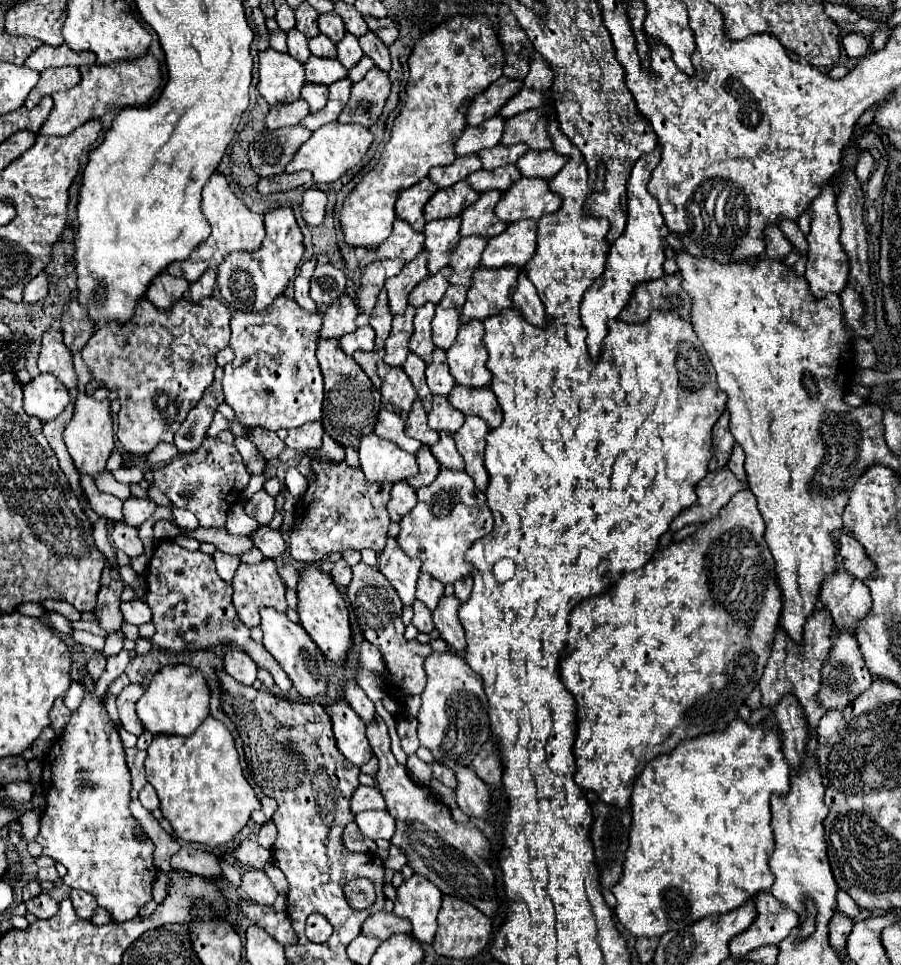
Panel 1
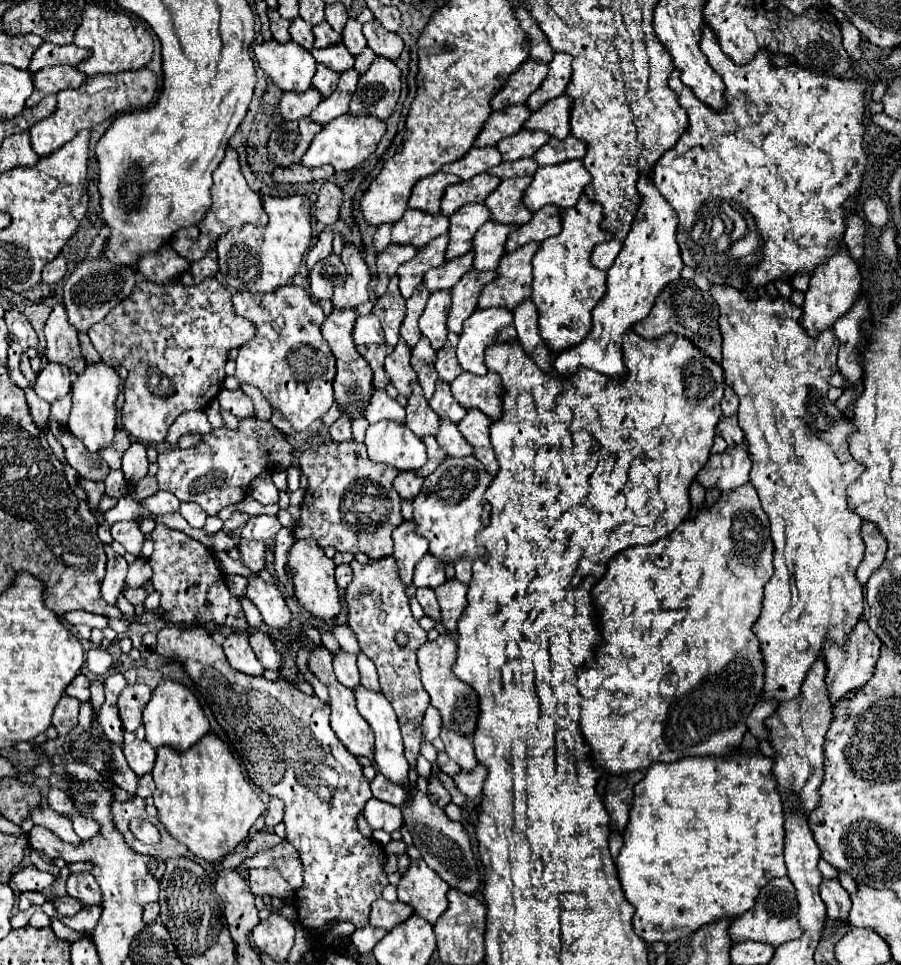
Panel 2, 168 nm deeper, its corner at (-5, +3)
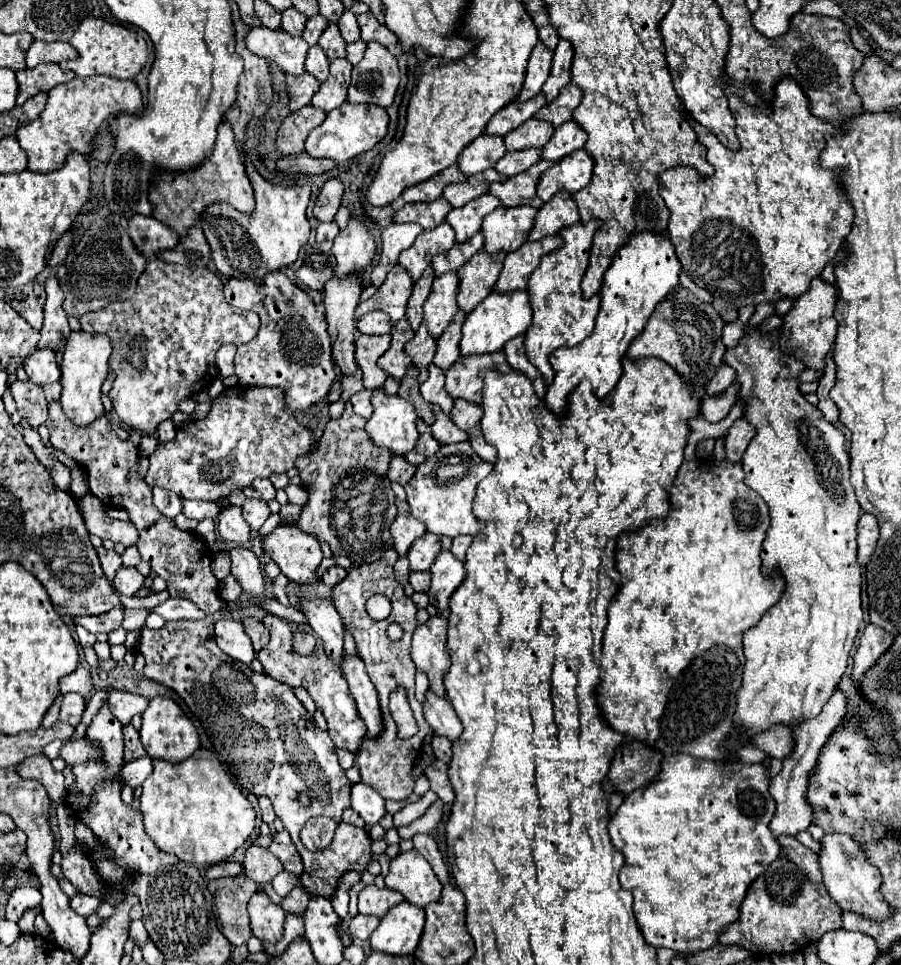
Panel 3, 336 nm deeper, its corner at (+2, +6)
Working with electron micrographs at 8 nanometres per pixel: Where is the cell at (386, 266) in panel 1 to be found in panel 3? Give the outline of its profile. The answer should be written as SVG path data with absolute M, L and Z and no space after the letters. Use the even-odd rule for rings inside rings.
M392 223L382 231L382 253L370 273L370 281L374 287L380 287L384 283L388 271L398 263L398 255L414 245L414 239L420 235L420 231L422 229L416 223Z

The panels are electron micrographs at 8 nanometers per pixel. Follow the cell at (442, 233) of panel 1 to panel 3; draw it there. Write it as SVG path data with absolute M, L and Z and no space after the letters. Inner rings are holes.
M488 193L482 197L472 199L468 205L452 209L446 217L446 223L454 229L456 233L456 243L464 243L468 241L472 235L476 235L480 231L480 223L482 219L492 213L496 207L500 205L500 201L496 197L490 197Z

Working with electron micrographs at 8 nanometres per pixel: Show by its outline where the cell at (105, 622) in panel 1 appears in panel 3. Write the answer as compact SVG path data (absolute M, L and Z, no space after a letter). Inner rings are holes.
M98 547L98 557L100 557L100 563L102 563L102 569L104 569L104 575L106 577L114 577L116 571L122 567L122 561L120 561L120 555L116 551L108 551L106 547Z

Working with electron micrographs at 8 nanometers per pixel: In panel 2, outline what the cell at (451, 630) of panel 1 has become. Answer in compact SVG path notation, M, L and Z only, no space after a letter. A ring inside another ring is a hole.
M447 580L439 588L435 588L439 606L441 606L441 620L449 632L457 630L457 620L461 618L467 606L467 584L459 580Z

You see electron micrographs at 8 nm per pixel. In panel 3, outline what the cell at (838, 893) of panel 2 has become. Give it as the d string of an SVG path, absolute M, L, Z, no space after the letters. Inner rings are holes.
M780 837L780 845L782 851L804 871L804 875L808 875L808 879L822 883L822 873L820 873L820 863L816 853L812 853L808 847L804 847L798 839L792 837Z

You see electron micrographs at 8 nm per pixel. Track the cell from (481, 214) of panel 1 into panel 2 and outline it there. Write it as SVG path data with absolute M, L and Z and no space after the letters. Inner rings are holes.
M531 176L501 180L499 188L485 200L485 206L491 210L491 220L501 224L527 224L533 212L523 206L523 194L531 180Z

